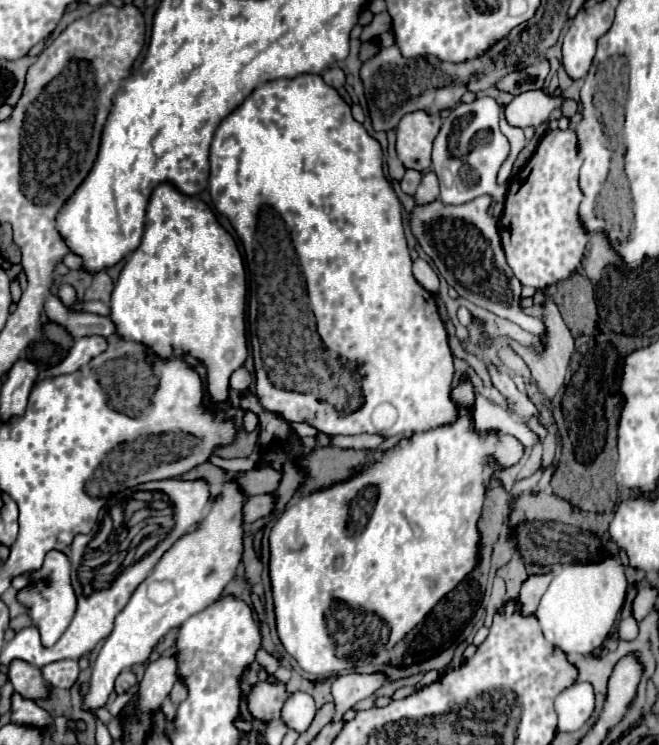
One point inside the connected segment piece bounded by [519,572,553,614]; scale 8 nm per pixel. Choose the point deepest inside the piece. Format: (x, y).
(532, 589)

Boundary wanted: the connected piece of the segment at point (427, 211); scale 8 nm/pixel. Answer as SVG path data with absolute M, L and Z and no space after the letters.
M481 196L461 206L447 206L441 200L433 200L429 204L415 204L407 214L407 220L417 244L435 262L439 274L461 294L461 298L519 324L531 334L543 334L543 324L537 318L523 314L519 308L521 284L505 262L497 222L487 214L491 202L491 196Z

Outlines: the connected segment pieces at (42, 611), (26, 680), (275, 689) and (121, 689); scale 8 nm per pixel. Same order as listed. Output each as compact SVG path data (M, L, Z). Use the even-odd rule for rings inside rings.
M51 550L45 558L45 564L39 572L33 572L31 578L37 582L35 588L25 588L19 592L19 602L23 602L29 608L29 616L33 618L33 624L41 632L43 646L53 646L59 636L69 626L73 614L75 614L75 592L69 582L69 558L57 550ZM41 578L49 578L49 584L43 584Z
M11 662L7 674L15 692L19 692L21 696L31 700L47 696L47 684L41 678L37 666L31 666L29 662Z
M259 680L247 694L245 702L247 702L247 710L251 712L251 716L263 724L273 722L275 718L281 718L281 708L287 702L289 692L285 688L285 684L277 682L271 684L267 680Z
M123 670L123 674L119 674L119 678L115 680L115 694L121 696L129 692L135 684L137 684L137 676L131 670Z

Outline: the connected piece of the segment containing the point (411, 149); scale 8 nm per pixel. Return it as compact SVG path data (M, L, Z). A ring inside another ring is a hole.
M423 110L405 114L397 126L397 152L405 168L425 172L431 166L431 144L441 128L437 114L423 114Z

